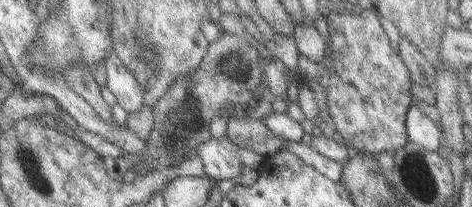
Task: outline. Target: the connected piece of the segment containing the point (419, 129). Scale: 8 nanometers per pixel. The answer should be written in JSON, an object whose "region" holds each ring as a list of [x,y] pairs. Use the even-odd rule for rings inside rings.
{"region":[[[414,100],[406,114],[405,128],[410,143],[422,146],[428,151],[438,151],[441,148],[442,132],[437,124],[418,108]]]}

